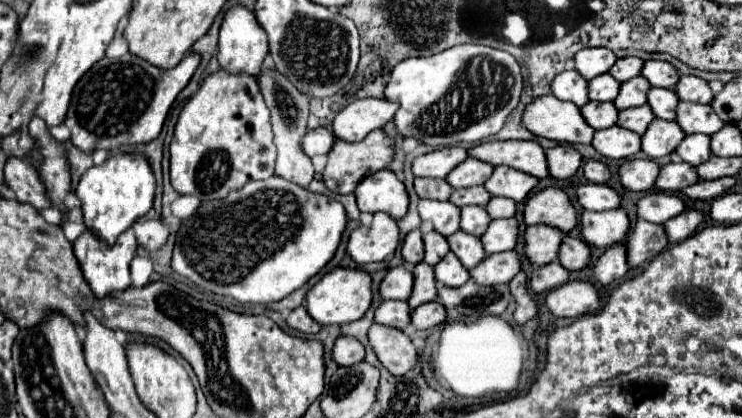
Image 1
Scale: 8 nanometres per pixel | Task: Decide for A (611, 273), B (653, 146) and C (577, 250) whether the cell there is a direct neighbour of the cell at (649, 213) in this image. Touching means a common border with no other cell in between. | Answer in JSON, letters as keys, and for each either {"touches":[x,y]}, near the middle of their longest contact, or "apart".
{"A":"apart","B":"apart","C":"apart"}

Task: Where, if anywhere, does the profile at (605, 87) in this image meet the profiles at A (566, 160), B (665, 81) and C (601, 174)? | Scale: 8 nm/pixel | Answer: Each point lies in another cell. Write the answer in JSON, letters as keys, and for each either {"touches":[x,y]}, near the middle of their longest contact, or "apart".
{"A":"apart","B":"apart","C":"apart"}

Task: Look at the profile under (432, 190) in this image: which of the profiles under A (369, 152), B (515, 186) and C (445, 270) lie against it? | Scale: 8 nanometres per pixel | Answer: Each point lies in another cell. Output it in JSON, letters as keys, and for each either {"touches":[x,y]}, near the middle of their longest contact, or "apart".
{"A":"apart","B":"apart","C":"apart"}

